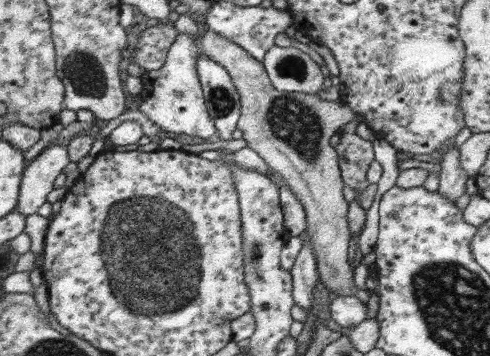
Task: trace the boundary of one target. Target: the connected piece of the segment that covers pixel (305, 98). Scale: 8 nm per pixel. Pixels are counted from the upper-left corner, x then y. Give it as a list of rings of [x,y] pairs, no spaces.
[[[206,30],[199,40],[199,50],[206,58],[218,63],[227,70],[232,84],[239,94],[239,119],[236,129],[242,132],[241,138],[252,151],[256,152],[262,161],[272,168],[282,179],[296,200],[302,204],[306,219],[305,230],[310,236],[314,260],[316,260],[316,275],[318,280],[338,296],[346,296],[356,293],[353,282],[353,270],[347,261],[347,247],[349,240],[347,224],[347,203],[342,194],[343,181],[341,180],[340,168],[338,168],[338,154],[335,148],[329,145],[329,139],[338,132],[340,126],[352,122],[358,116],[340,98],[334,101],[324,101],[314,94],[301,92],[280,92],[272,88],[267,73],[263,66],[250,54],[245,53],[234,42],[224,36]]]

